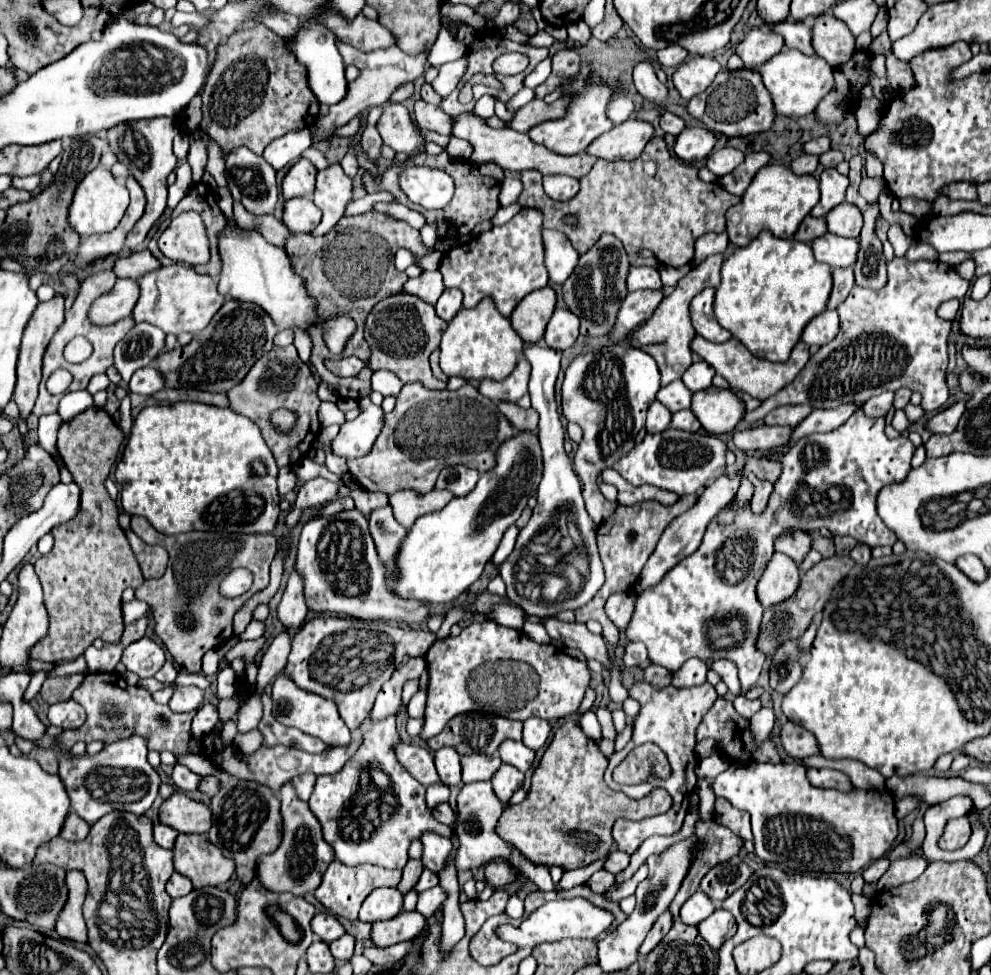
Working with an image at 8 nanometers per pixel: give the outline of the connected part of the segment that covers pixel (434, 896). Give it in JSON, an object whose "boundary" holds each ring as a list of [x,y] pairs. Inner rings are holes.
{"boundary":[[[435,886],[435,888],[429,888],[429,890],[425,890],[425,892],[421,892],[419,894],[419,900],[417,900],[417,910],[425,916],[425,918],[429,918],[439,906],[441,906],[441,902],[447,898],[447,894],[443,892],[443,888],[441,886]]]}

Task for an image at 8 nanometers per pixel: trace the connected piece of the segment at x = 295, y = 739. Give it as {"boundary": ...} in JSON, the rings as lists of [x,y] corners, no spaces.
{"boundary":[[[263,692],[261,694],[261,702],[263,702],[263,718],[259,724],[259,732],[263,734],[263,746],[295,746],[299,750],[311,752],[311,754],[319,754],[327,748],[327,744],[323,744],[323,740],[307,736],[305,732],[299,732],[297,728],[287,728],[283,724],[279,724],[273,714],[271,714],[271,698]]]}

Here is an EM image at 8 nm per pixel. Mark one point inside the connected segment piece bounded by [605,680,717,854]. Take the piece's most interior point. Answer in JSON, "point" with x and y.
{"point":[669,716]}

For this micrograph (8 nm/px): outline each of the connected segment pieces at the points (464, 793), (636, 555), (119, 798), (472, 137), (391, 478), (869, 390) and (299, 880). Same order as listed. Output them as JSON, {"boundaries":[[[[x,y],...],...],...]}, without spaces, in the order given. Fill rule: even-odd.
{"boundaries":[[[[475,782],[475,784],[465,784],[463,790],[459,792],[457,798],[457,836],[459,836],[459,848],[455,856],[455,868],[457,870],[477,870],[481,866],[487,866],[493,860],[505,860],[509,862],[515,870],[519,870],[525,878],[529,878],[539,890],[543,892],[553,891],[555,884],[549,876],[549,870],[545,866],[531,864],[519,850],[511,848],[505,840],[501,840],[495,834],[495,824],[503,812],[503,804],[495,796],[491,782]]],[[[697,494],[681,496],[673,506],[663,506],[652,500],[645,501],[643,504],[635,504],[635,506],[619,506],[617,512],[607,522],[603,522],[599,526],[599,530],[597,530],[597,544],[599,544],[599,554],[601,554],[601,562],[605,566],[605,578],[607,580],[601,586],[601,590],[595,594],[595,598],[587,606],[577,610],[577,620],[579,622],[597,620],[603,626],[603,638],[609,644],[617,644],[619,630],[603,612],[603,604],[605,604],[607,596],[613,594],[613,592],[631,592],[633,590],[643,564],[647,562],[651,552],[655,550],[655,544],[659,542],[669,522],[675,516],[683,514],[685,510],[689,510],[695,502],[697,502]]],[[[139,736],[109,744],[95,756],[65,754],[59,758],[59,776],[67,788],[71,810],[89,824],[95,824],[95,820],[115,810],[133,812],[137,816],[145,814],[157,798],[161,784],[157,770],[147,760],[145,740]]],[[[463,112],[459,116],[453,118],[453,136],[455,138],[463,138],[467,142],[471,142],[473,146],[473,154],[471,154],[471,164],[475,166],[481,166],[481,164],[487,164],[487,162],[493,162],[497,166],[501,166],[503,170],[513,170],[513,172],[521,172],[521,170],[527,170],[527,168],[535,168],[539,170],[543,176],[545,174],[567,174],[571,178],[583,178],[595,164],[595,158],[581,152],[581,154],[575,154],[575,156],[561,156],[561,154],[555,154],[551,152],[549,148],[545,148],[543,144],[535,144],[527,134],[521,134],[521,132],[515,132],[511,128],[501,128],[501,130],[495,130],[491,128],[485,118],[473,114],[473,112]]],[[[405,384],[403,392],[397,396],[397,404],[393,412],[385,416],[385,426],[379,438],[375,440],[371,452],[367,456],[361,456],[359,460],[349,460],[349,472],[365,490],[379,490],[387,496],[399,492],[399,490],[415,490],[419,494],[427,494],[435,488],[435,480],[439,472],[449,464],[465,464],[467,468],[475,468],[477,472],[487,472],[495,466],[495,454],[497,448],[515,436],[513,424],[497,410],[497,404],[493,400],[487,400],[475,386],[465,384],[463,388],[451,392],[451,390],[435,390],[423,388],[421,384]]],[[[893,258],[887,276],[887,286],[877,292],[853,286],[847,300],[837,306],[841,328],[835,340],[823,344],[787,388],[769,396],[757,410],[747,412],[745,422],[763,420],[773,408],[785,404],[811,404],[813,408],[837,408],[839,404],[863,406],[871,396],[899,388],[921,392],[925,414],[945,406],[949,398],[945,370],[951,322],[941,320],[937,308],[945,300],[961,300],[969,290],[969,282],[957,274],[955,266],[941,260],[909,262]]],[[[291,782],[283,784],[283,788],[279,790],[279,798],[283,816],[283,842],[273,854],[259,856],[257,878],[267,890],[291,892],[303,896],[307,892],[313,892],[321,884],[321,876],[327,870],[327,864],[335,860],[335,852],[329,844],[325,844],[315,814],[309,810],[307,802],[295,796],[295,788]]]]}

